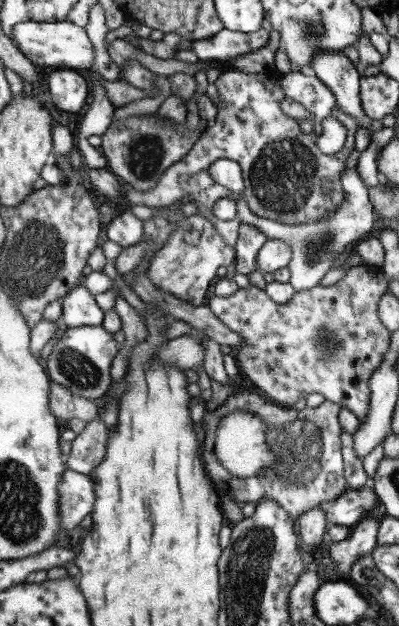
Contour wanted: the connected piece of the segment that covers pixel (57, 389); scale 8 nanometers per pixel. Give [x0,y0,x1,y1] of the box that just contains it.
[50,382,98,424]

